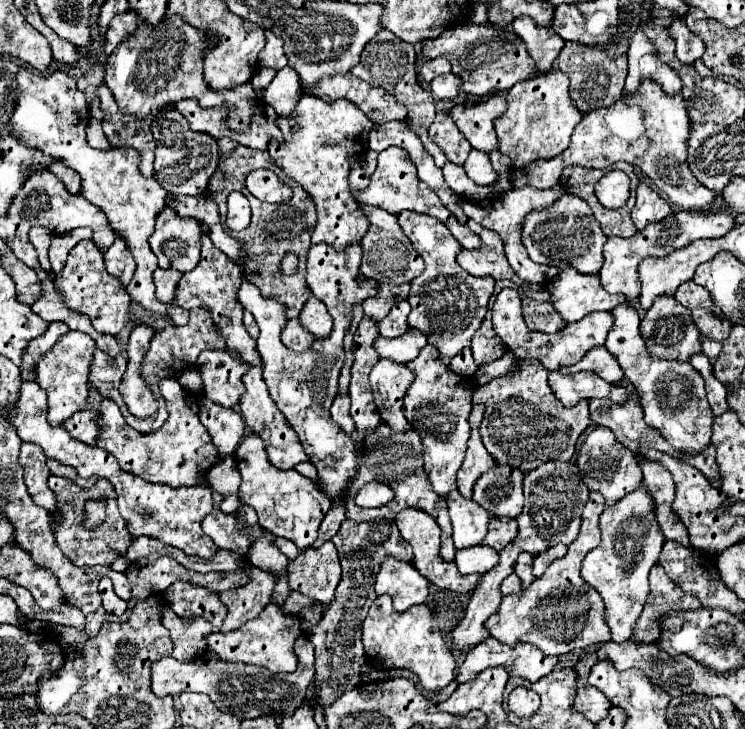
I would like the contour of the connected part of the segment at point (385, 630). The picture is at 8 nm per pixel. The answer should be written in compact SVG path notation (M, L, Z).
M382 595L370 607L364 619L362 641L366 649L366 659L376 669L408 669L418 675L420 685L426 691L444 689L454 679L456 661L449 646L442 638L438 623L426 603L408 607L406 611L396 611L392 599Z

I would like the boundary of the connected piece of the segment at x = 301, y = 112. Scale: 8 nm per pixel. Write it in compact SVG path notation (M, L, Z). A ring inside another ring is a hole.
M302 95L296 109L286 117L278 117L276 121L282 131L282 141L272 141L268 151L274 163L290 179L300 183L316 203L318 223L312 233L312 243L326 243L338 251L350 243L360 243L370 227L370 221L350 195L350 157L362 157L368 151L368 133L372 131L374 123L362 109L344 99L324 103L312 95Z

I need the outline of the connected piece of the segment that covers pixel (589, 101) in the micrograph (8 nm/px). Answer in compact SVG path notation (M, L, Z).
M622 11L618 19L620 19L618 37L616 37L616 43L612 43L610 47L586 47L586 45L570 41L564 45L564 49L558 55L558 67L564 75L568 75L570 95L582 113L590 113L598 107L610 107L622 97L624 79L628 73L628 65L626 65L628 43L630 43L632 33L636 31L638 19L634 15L626 15L626 11Z

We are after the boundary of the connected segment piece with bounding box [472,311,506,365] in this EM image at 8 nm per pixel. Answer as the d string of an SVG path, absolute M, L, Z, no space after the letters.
M488 311L488 315L484 317L480 329L476 331L476 335L472 339L472 355L474 355L476 365L490 363L490 361L494 361L494 359L498 359L506 353L506 347L500 341L500 337L496 335L496 331L492 329L490 319L492 317L490 317L490 311Z

